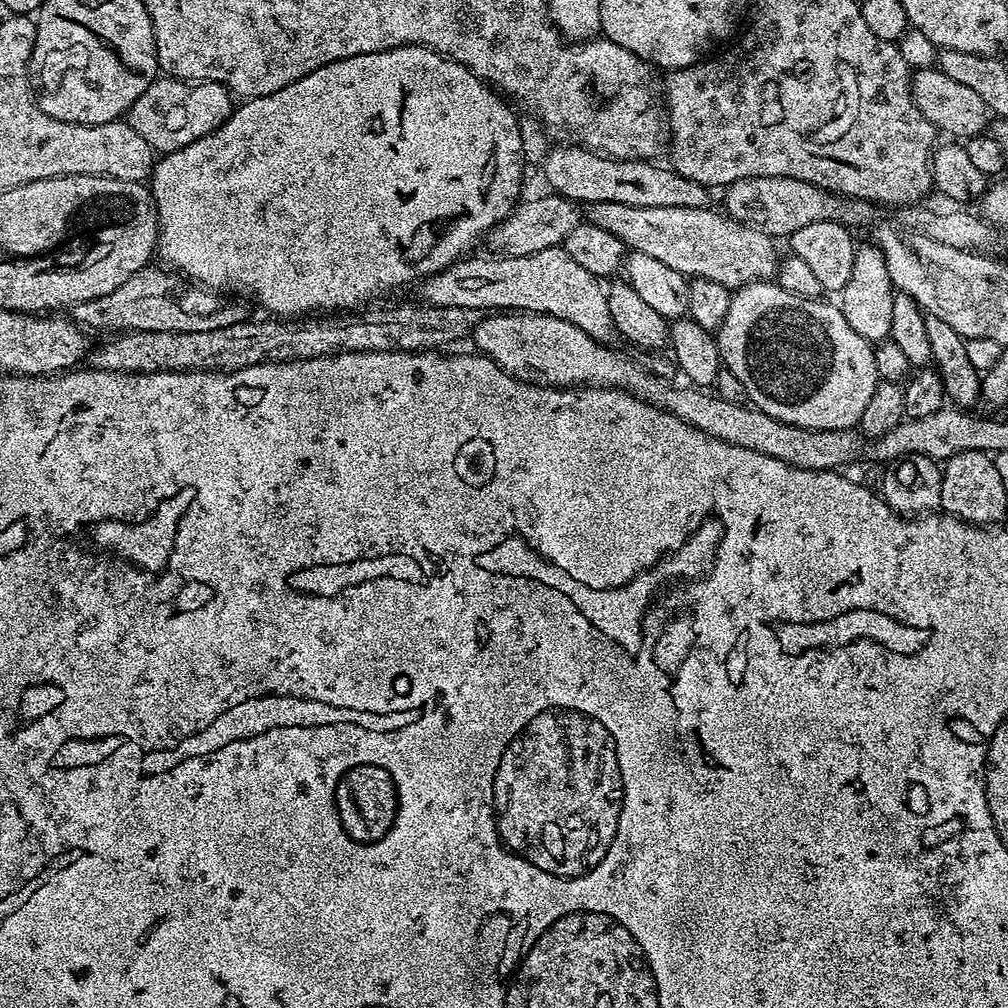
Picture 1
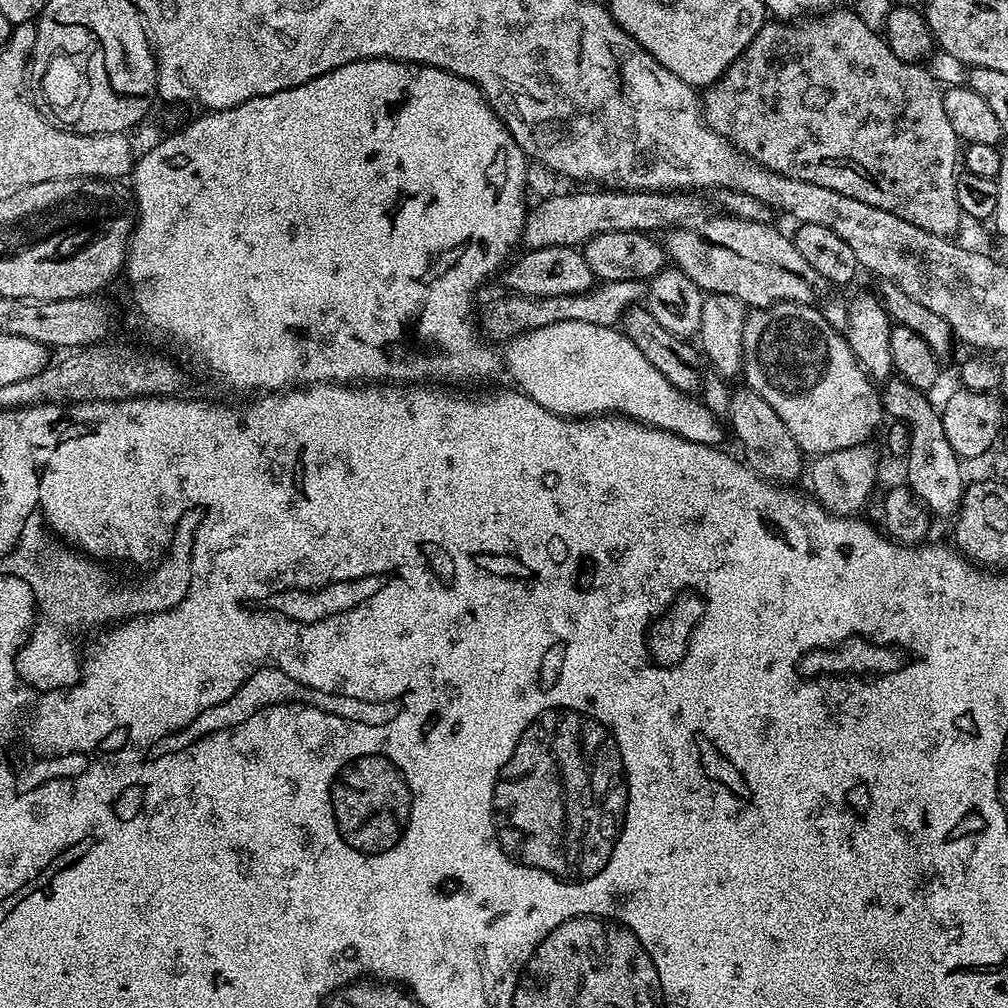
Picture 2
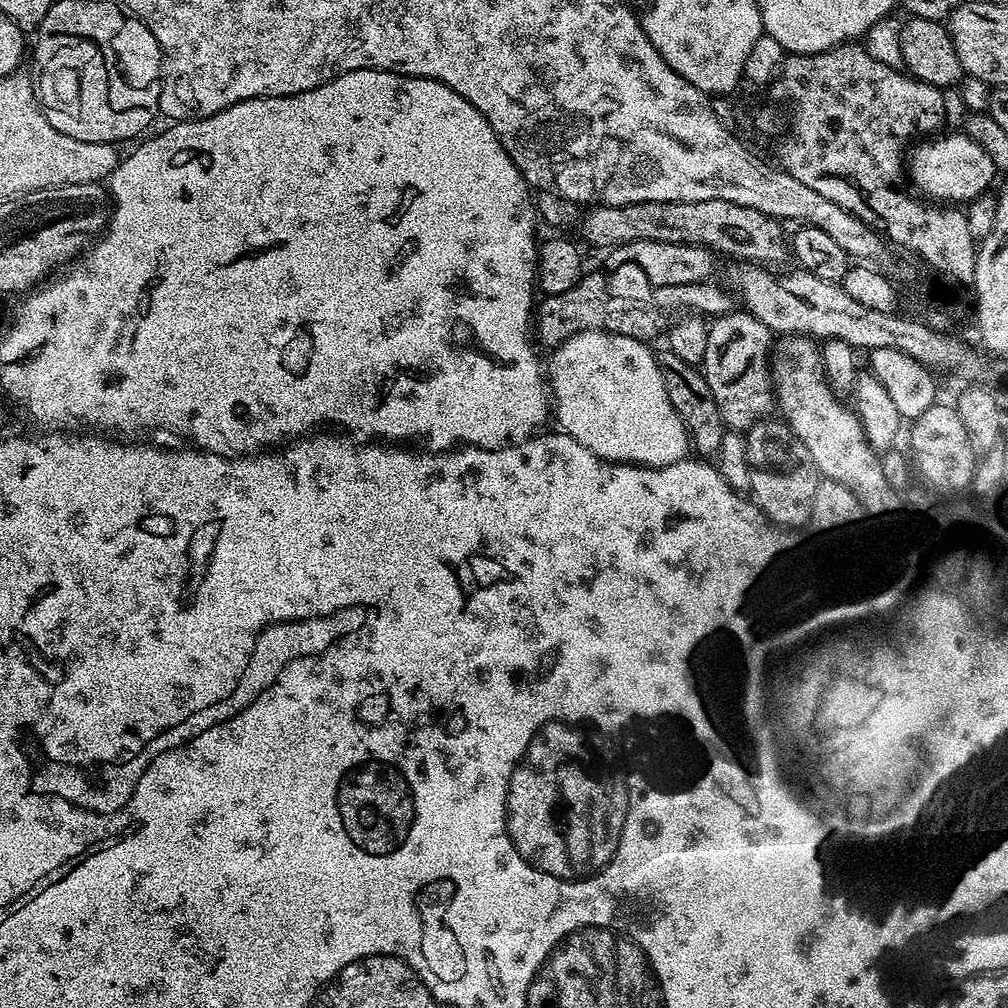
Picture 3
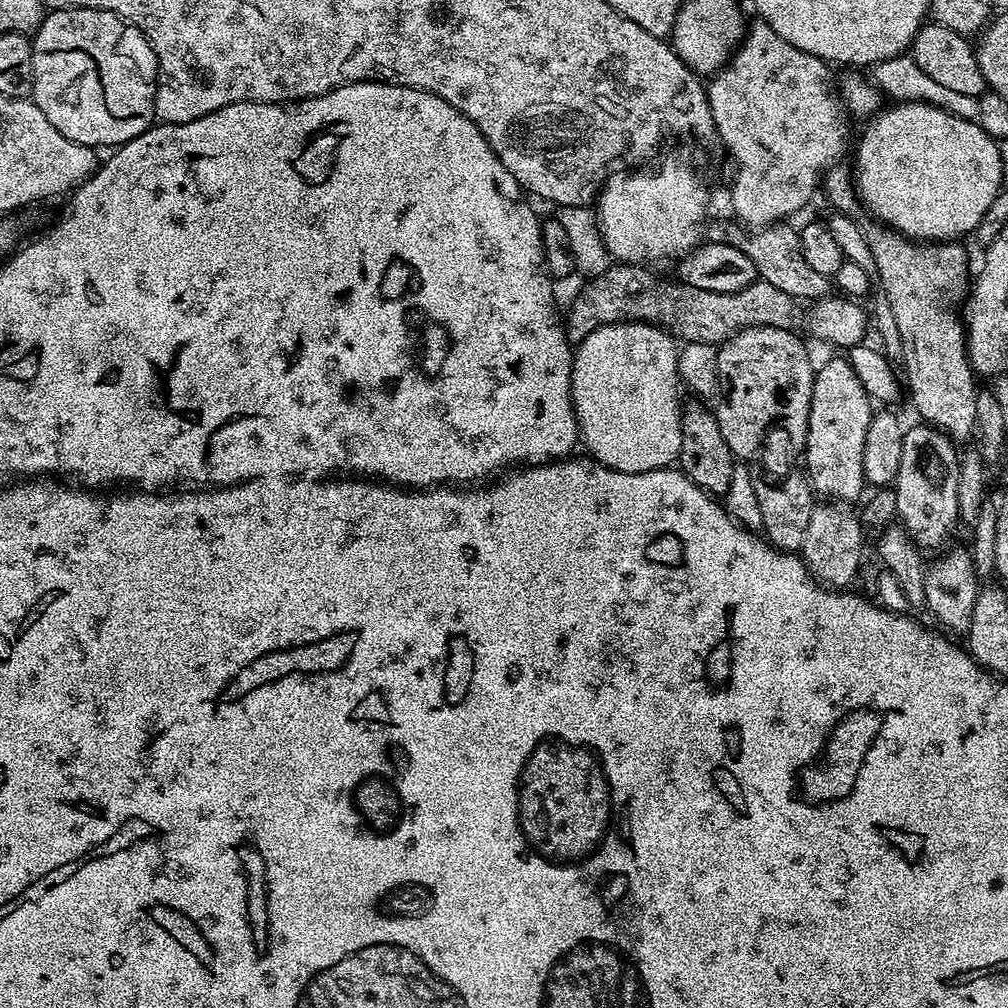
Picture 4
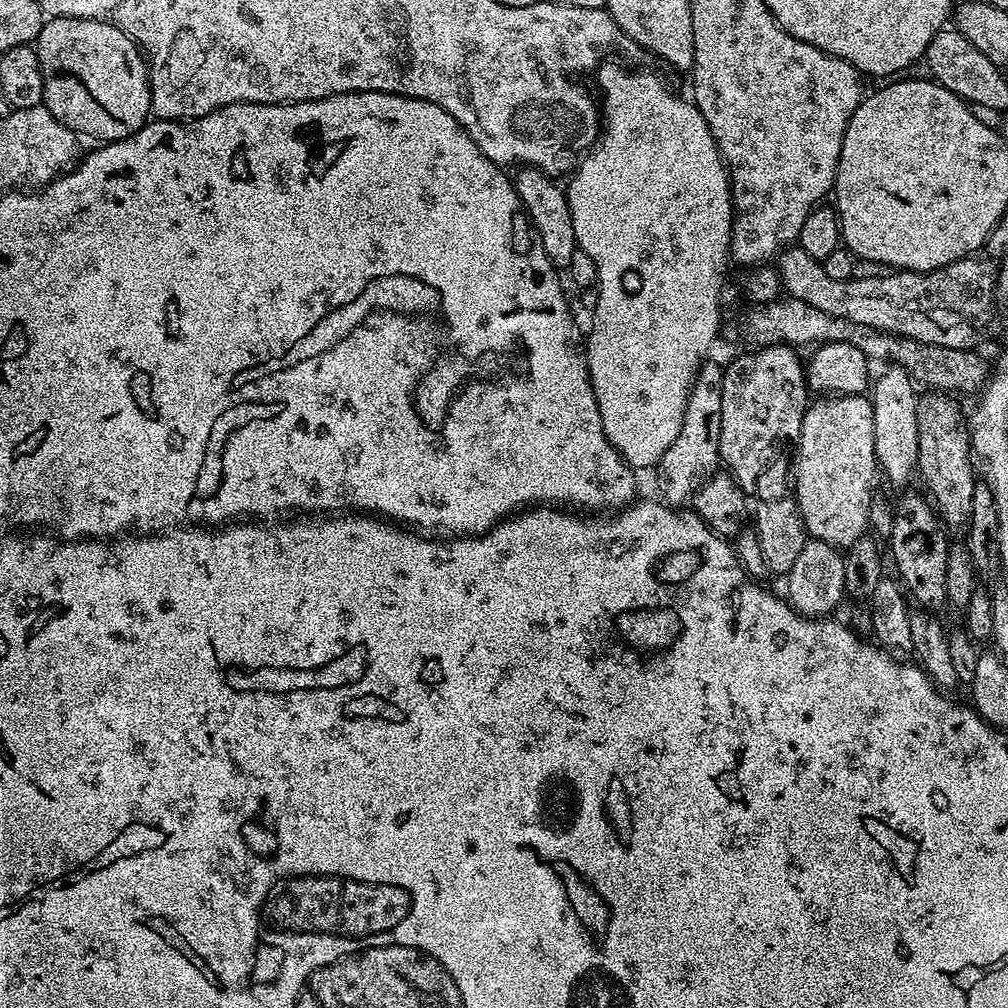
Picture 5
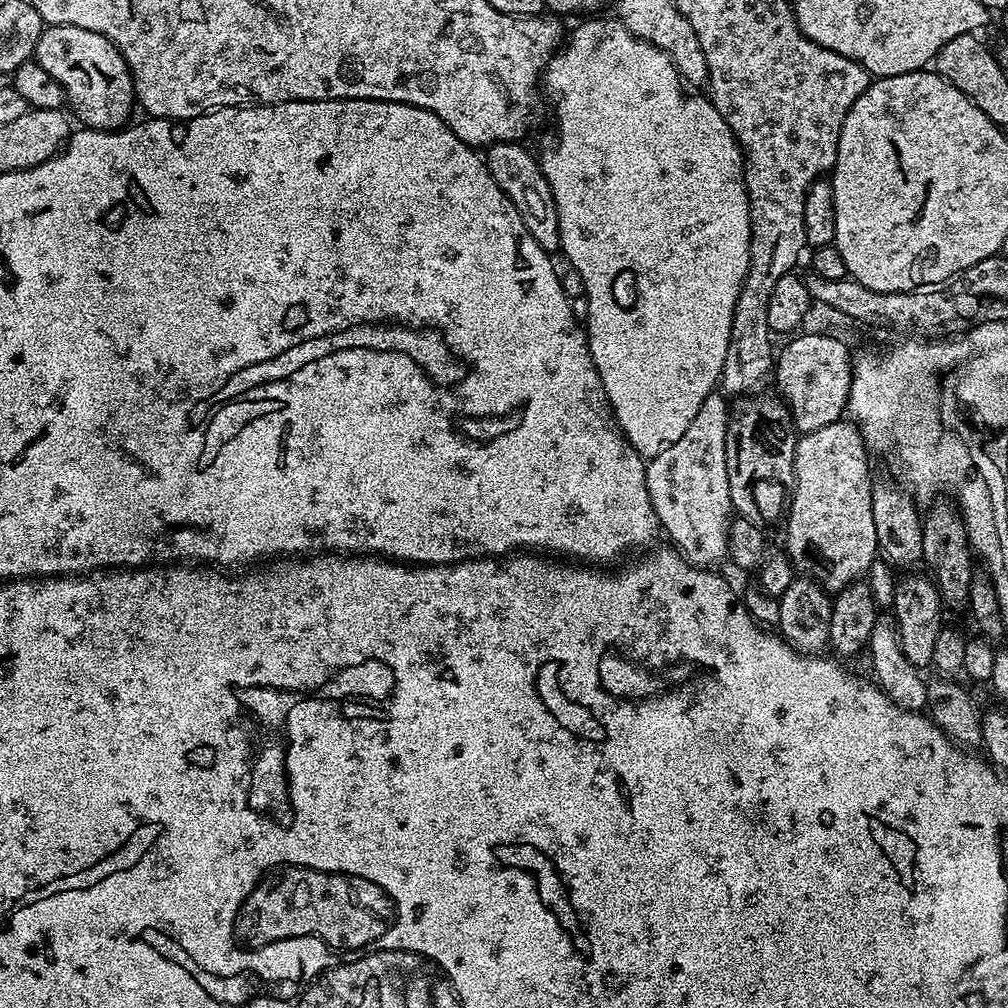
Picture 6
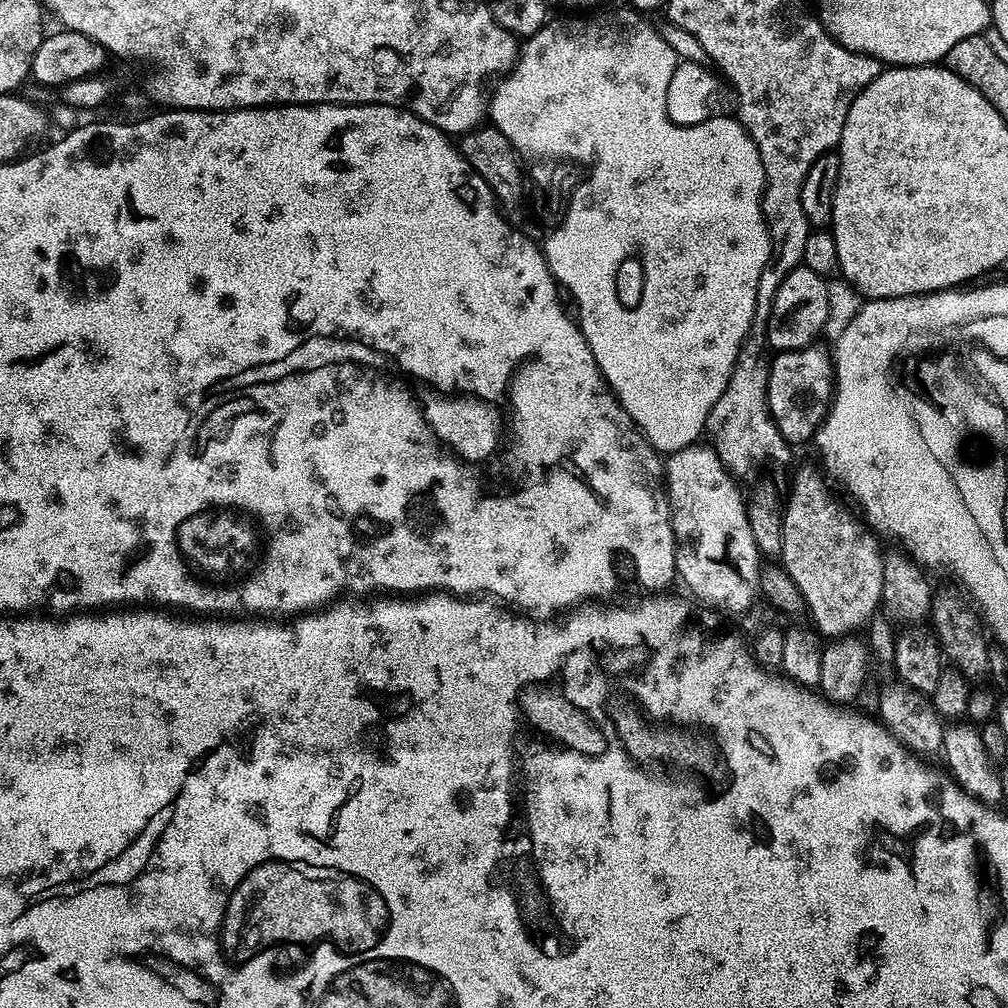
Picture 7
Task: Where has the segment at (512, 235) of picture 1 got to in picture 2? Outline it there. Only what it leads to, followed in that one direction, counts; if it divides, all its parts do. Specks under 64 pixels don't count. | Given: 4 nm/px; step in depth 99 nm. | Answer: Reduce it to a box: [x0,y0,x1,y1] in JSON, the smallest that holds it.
[522,190,703,249]

